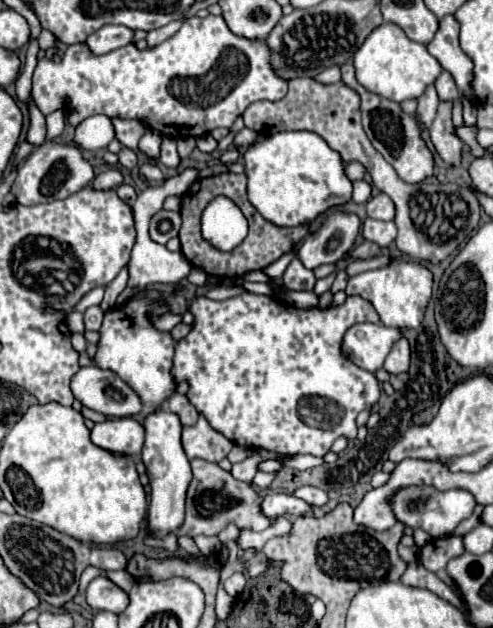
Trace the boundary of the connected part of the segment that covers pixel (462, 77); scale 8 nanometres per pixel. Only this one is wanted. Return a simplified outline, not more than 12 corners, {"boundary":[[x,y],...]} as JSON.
{"boundary":[[440,20],[428,52],[452,74],[464,124],[476,124],[472,62],[458,46],[458,22]]}

